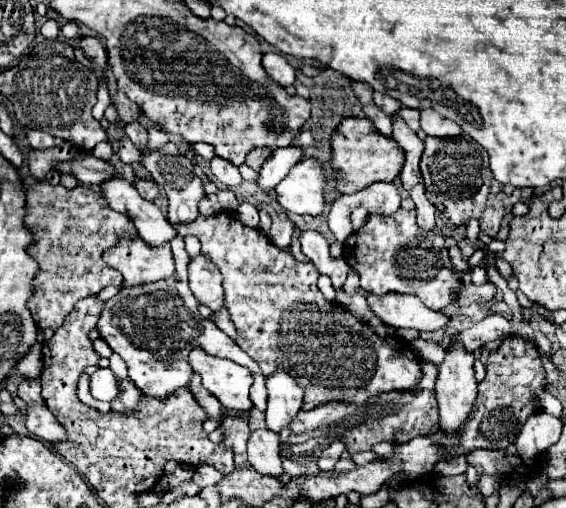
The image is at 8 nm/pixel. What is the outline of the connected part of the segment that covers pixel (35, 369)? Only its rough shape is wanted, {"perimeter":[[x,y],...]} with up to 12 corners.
{"perimeter":[[30,348],[16,368],[24,378],[42,372],[42,348]]}

